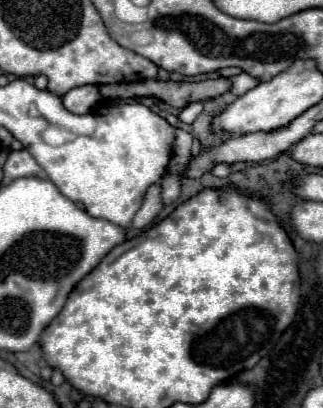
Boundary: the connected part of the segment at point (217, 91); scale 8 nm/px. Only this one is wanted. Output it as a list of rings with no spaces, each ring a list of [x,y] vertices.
[[[215,78],[203,82],[159,82],[159,80],[143,80],[131,84],[109,84],[99,86],[99,92],[105,100],[129,100],[129,98],[143,98],[153,96],[167,102],[173,108],[185,108],[191,102],[209,100],[221,96],[229,90],[229,78]]]

